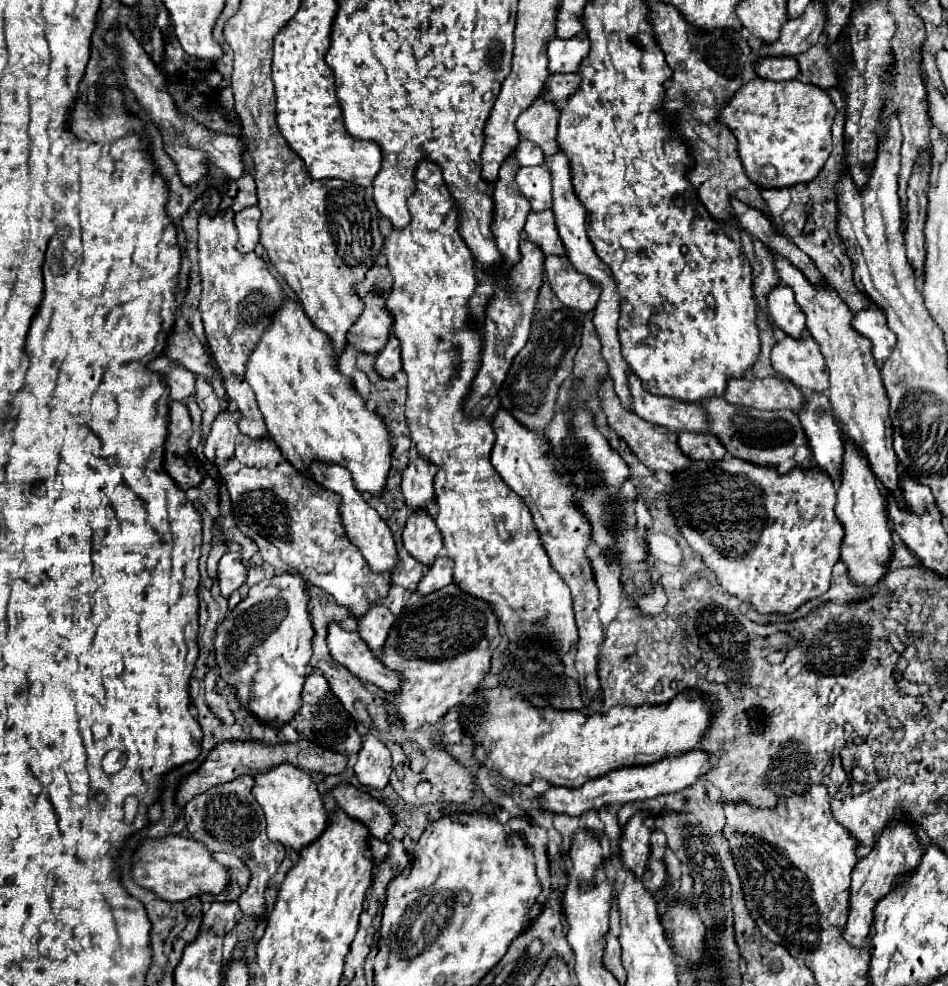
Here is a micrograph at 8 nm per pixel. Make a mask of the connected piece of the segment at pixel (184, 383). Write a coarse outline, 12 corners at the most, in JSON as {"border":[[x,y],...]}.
{"border":[[164,354],[150,362],[166,378],[172,400],[196,390],[196,374]]}

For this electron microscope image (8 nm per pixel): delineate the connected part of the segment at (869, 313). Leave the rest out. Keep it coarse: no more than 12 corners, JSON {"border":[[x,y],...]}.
{"border":[[876,308],[854,314],[852,326],[884,362],[896,346],[886,316]]}

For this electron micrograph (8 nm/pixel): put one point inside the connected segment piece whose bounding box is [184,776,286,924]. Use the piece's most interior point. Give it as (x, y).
(226, 818)

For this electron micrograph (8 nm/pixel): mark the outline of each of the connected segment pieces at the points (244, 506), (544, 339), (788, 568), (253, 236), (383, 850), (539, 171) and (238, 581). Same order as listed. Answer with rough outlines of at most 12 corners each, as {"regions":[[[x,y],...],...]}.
{"regions":[[[222,410],[204,454],[234,516],[354,618],[384,598],[338,494]],[[542,286],[528,342],[498,392],[546,432],[572,374],[584,312]],[[692,460],[670,508],[760,614],[830,588],[830,476]],[[256,206],[236,214],[240,252],[252,252],[260,240]],[[368,836],[370,852],[376,860],[388,856],[388,844]],[[546,166],[520,168],[516,184],[534,212],[552,208]],[[238,552],[218,562],[220,594],[228,598],[246,582],[246,566]]]}

